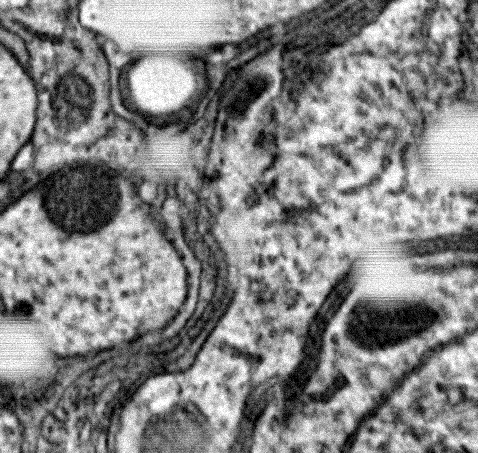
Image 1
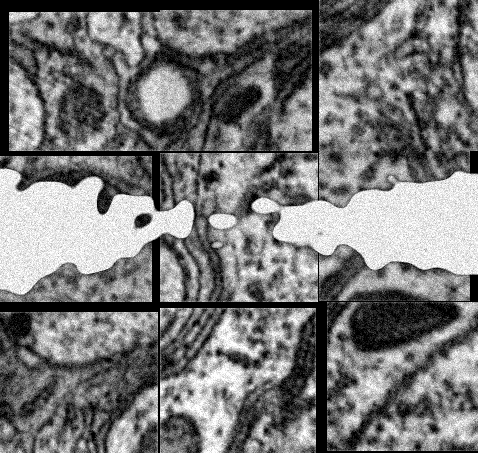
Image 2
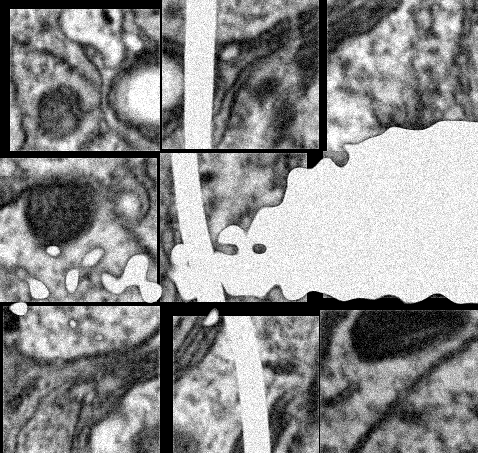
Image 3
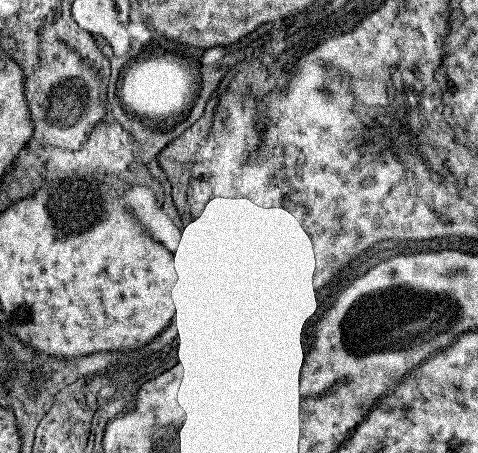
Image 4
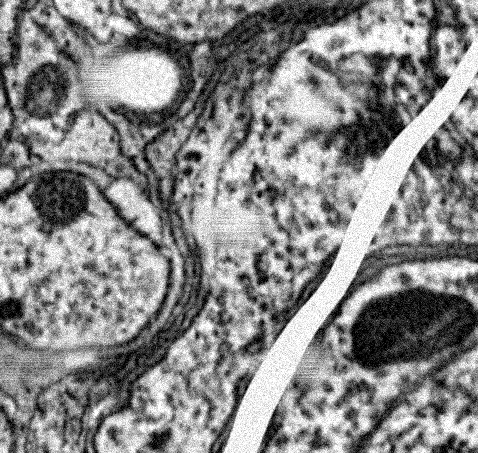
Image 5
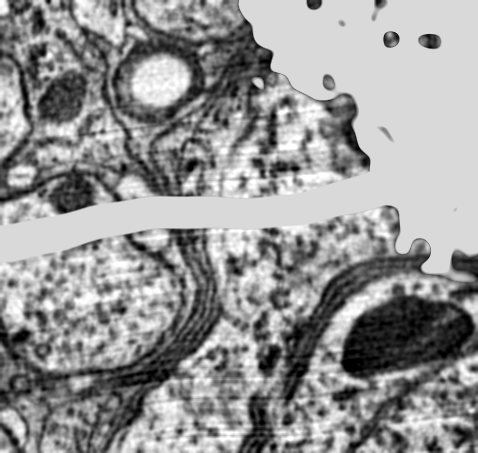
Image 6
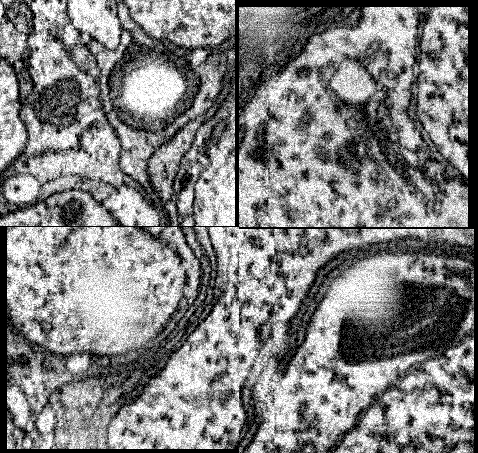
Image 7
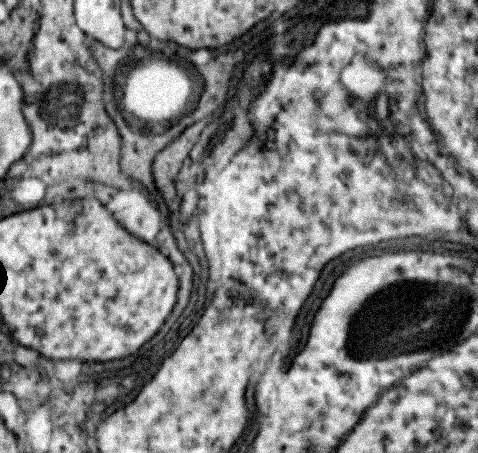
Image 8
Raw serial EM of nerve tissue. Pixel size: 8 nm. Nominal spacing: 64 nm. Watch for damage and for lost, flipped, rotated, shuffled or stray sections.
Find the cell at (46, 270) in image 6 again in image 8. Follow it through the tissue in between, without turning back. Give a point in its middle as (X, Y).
(71, 283)

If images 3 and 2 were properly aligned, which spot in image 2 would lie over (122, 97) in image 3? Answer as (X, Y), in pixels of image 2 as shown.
(138, 99)

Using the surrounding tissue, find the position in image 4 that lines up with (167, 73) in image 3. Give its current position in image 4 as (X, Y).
(179, 74)

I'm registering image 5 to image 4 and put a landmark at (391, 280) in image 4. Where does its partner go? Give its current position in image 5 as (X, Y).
(401, 286)

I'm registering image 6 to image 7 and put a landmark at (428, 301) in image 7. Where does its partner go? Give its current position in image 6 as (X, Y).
(436, 315)

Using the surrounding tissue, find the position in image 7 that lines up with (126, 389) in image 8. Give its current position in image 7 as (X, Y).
(132, 384)

